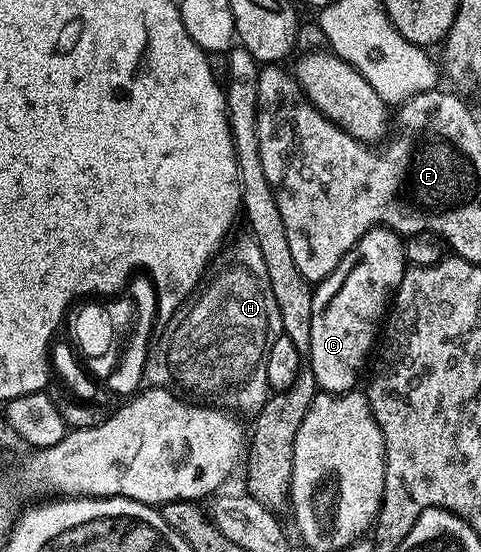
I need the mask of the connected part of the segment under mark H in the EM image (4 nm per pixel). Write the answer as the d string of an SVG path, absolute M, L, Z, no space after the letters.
M243 235L238 237L232 245L229 243L223 249L222 255L211 265L210 271L203 277L202 283L197 287L191 299L185 302L172 315L171 320L163 325L164 329L161 330L160 337L153 342L152 349L149 350L148 357L144 360L145 381L143 383L149 388L165 388L167 392L174 392L181 397L191 398L193 401L203 402L209 406L231 410L236 414L245 412L248 418L252 418L262 410L262 406L267 402L270 395L268 379L266 378L266 358L270 354L270 346L274 346L274 342L278 342L284 327L282 326L282 314L278 314L278 302L274 302L274 290L270 290L270 274L266 274L266 262L262 262L262 250L258 250L258 242L253 240L251 235Z

